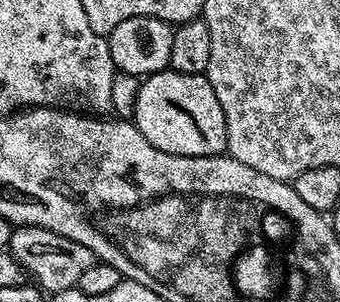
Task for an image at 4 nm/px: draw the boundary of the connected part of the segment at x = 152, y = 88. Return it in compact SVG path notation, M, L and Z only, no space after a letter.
M166 69L141 79L139 97L135 97L132 123L163 153L183 157L207 157L222 154L227 148L227 125L223 105L204 75L179 73Z

